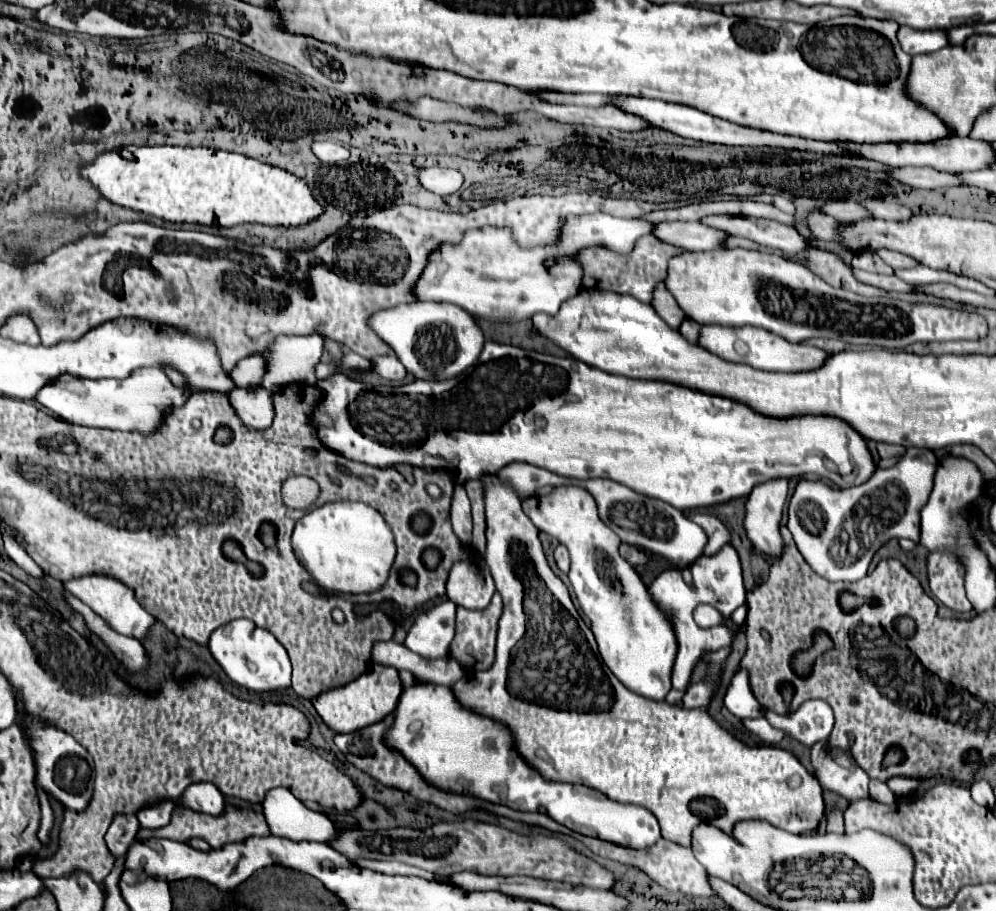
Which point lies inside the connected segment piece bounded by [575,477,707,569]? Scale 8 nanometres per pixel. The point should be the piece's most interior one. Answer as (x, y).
(639, 520)

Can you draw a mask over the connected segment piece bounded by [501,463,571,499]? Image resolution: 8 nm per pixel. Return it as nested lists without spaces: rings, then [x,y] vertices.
[[[511,463],[501,471],[503,471],[501,479],[509,479],[509,483],[515,487],[521,499],[531,497],[535,493],[535,487],[541,487],[541,485],[553,487],[553,485],[563,485],[565,479],[571,481],[571,477],[561,477],[557,473],[551,473],[547,469],[541,469],[529,463]]]

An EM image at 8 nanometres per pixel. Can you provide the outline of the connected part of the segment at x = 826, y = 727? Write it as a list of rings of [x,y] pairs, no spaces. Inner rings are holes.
[[[821,699],[803,703],[791,715],[779,715],[767,711],[765,717],[773,727],[785,729],[787,735],[791,735],[793,739],[797,739],[807,747],[811,747],[817,741],[825,741],[831,735],[835,722],[833,709],[829,707],[829,703]]]

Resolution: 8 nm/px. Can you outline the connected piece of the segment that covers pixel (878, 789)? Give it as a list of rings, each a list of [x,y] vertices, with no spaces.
[[[870,780],[869,795],[880,803],[893,804],[897,801],[895,794],[889,789],[886,783],[877,780]]]

